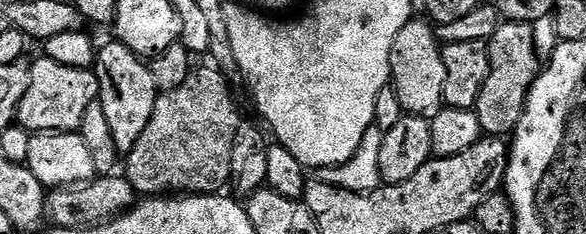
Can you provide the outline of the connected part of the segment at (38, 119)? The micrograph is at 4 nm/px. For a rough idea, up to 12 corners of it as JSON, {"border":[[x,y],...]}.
{"border":[[39,56],[17,125],[73,134],[98,101],[93,69]]}

